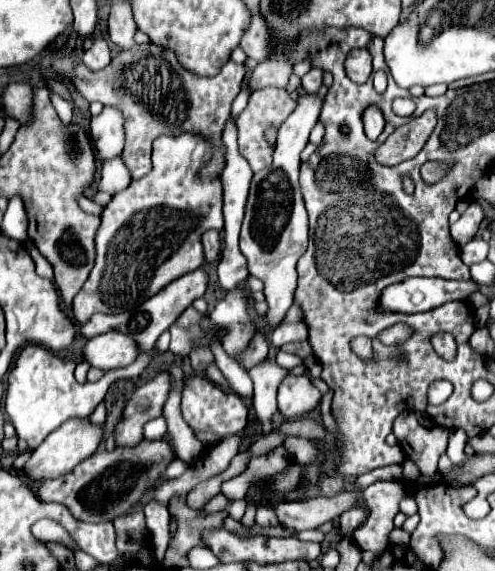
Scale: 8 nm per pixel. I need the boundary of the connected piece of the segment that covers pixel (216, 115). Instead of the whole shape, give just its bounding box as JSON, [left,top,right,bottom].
[52,44,244,180]

